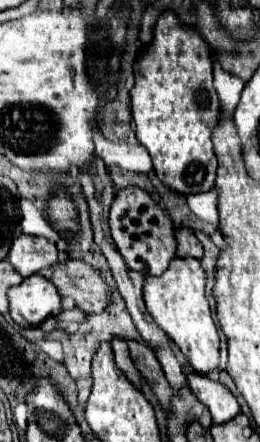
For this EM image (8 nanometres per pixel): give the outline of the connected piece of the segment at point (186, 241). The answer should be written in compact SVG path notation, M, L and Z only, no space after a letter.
M178 228L174 234L176 234L176 240L178 240L178 252L176 252L178 258L192 256L196 260L202 260L202 256L204 256L202 244L198 242L198 238L194 236L194 232L190 228Z

